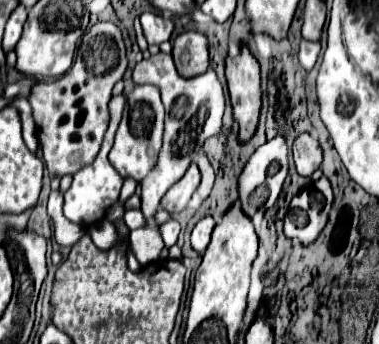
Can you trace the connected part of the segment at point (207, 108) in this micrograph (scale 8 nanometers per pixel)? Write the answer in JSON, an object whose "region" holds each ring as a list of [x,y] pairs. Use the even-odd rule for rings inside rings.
{"region":[[[167,53],[151,55],[149,59],[143,59],[137,63],[133,71],[135,83],[151,83],[161,89],[163,105],[165,105],[165,137],[163,147],[159,151],[157,163],[151,169],[151,173],[141,181],[141,211],[145,215],[145,225],[141,229],[131,231],[131,251],[135,253],[137,261],[141,265],[149,265],[151,261],[159,259],[163,245],[159,223],[155,221],[155,213],[159,207],[161,197],[167,193],[167,189],[183,177],[189,163],[193,161],[195,149],[199,145],[199,135],[205,131],[205,135],[219,135],[223,131],[223,111],[225,111],[225,97],[223,97],[223,85],[217,79],[217,73],[213,69],[195,75],[195,77],[181,77],[175,69],[173,57]]]}

